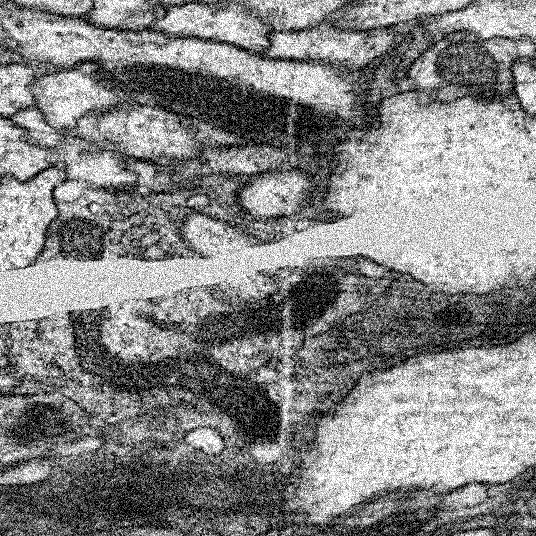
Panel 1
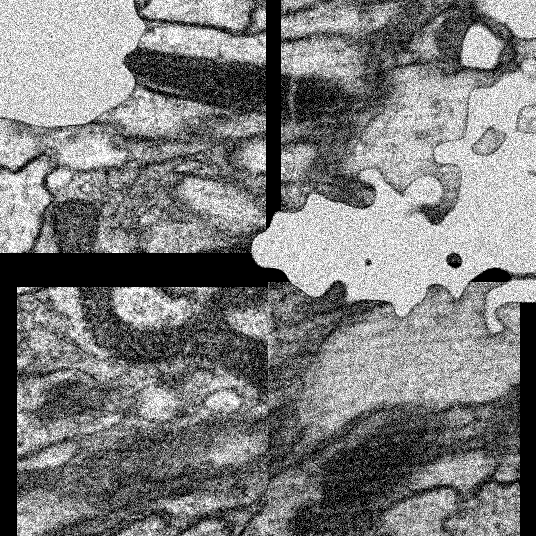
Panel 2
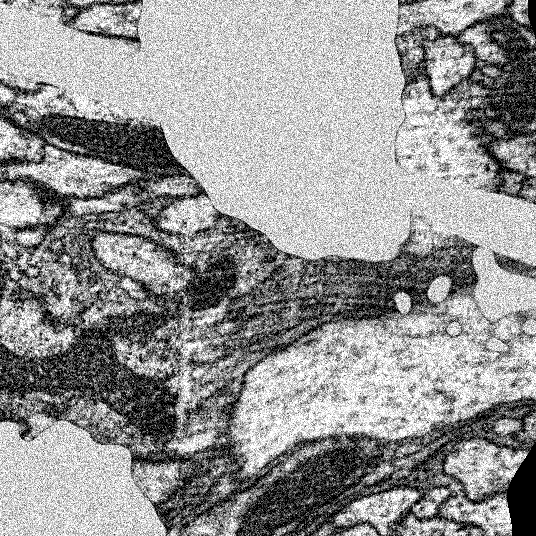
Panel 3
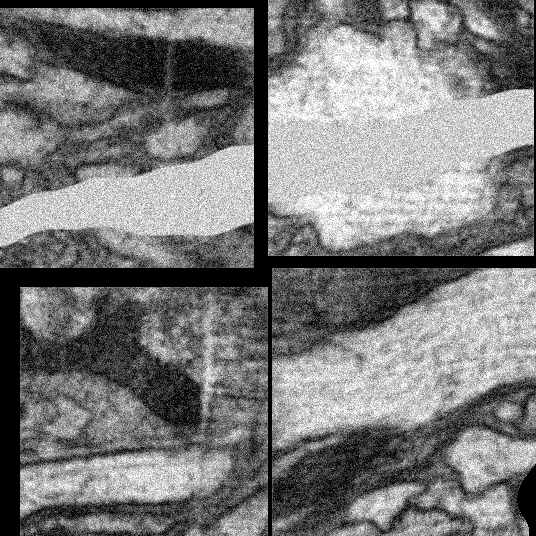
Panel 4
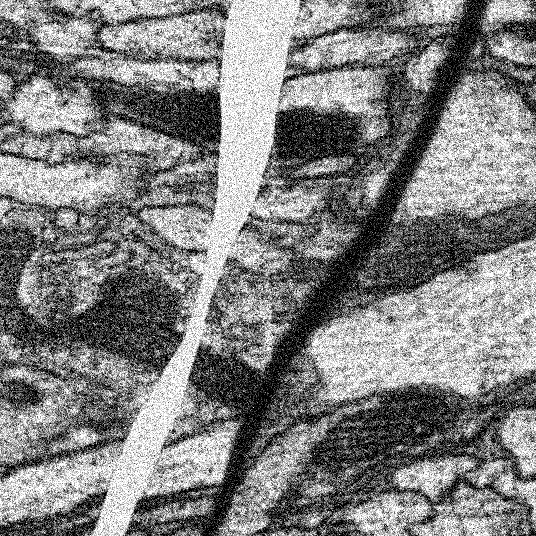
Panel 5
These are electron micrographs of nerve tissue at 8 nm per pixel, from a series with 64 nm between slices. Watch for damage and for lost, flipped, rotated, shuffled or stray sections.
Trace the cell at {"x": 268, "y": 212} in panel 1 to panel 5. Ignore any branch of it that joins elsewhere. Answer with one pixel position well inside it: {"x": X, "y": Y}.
{"x": 302, "y": 202}

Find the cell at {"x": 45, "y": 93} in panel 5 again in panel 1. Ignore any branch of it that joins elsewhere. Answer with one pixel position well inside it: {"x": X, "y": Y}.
{"x": 63, "y": 97}

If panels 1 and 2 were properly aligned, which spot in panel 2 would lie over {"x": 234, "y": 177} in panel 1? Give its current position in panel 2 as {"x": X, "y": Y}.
{"x": 222, "y": 141}

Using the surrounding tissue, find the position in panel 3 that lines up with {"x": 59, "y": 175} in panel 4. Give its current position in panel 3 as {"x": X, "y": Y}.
{"x": 78, "y": 240}

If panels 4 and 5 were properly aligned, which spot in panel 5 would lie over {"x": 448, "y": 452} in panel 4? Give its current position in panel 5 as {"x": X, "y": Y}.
{"x": 497, "y": 429}

